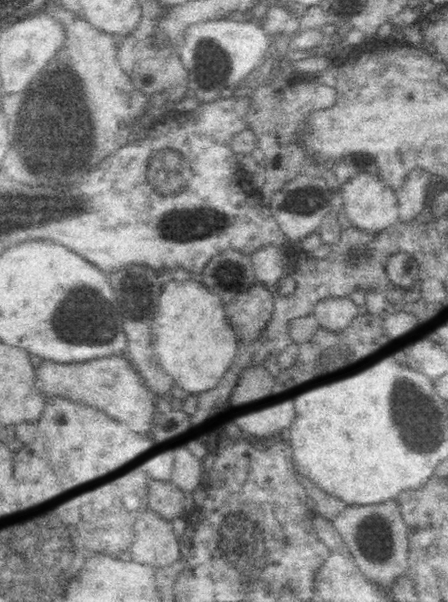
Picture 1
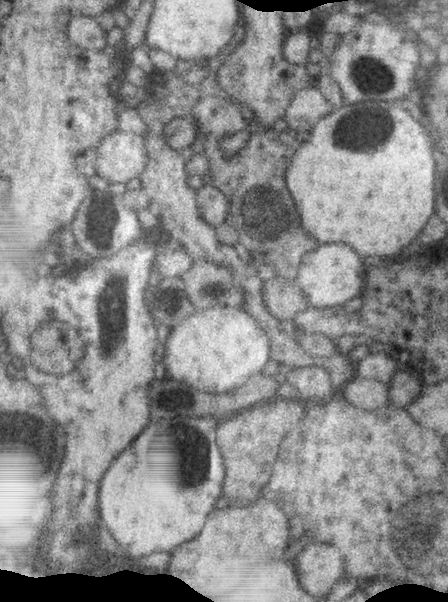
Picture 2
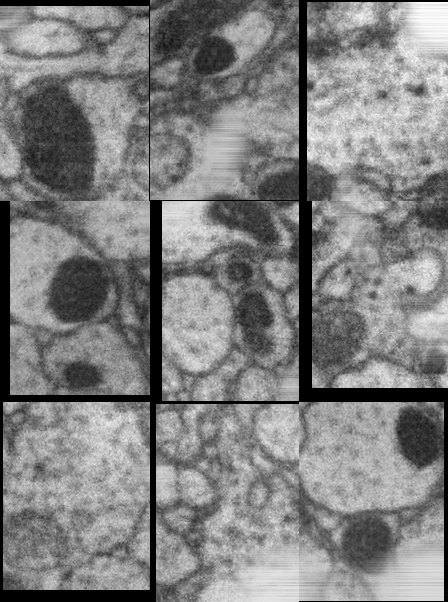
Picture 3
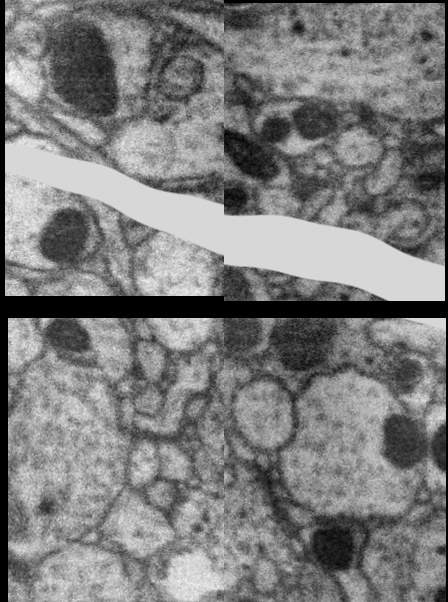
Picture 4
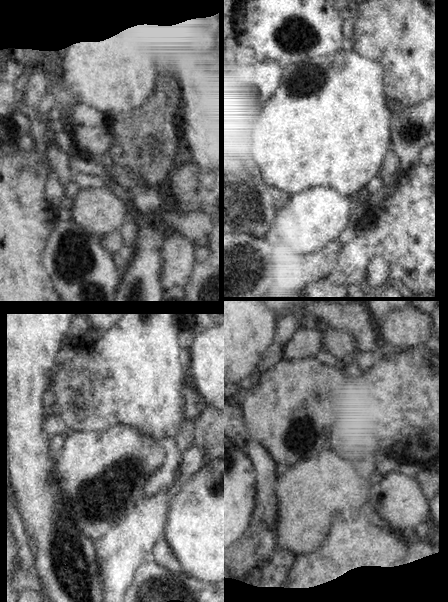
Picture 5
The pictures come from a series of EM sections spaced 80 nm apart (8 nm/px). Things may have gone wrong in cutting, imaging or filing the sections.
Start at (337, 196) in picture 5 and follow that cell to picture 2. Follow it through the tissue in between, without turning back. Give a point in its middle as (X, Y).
(331, 274)

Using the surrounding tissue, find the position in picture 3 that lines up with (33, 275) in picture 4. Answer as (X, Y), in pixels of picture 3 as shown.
(46, 333)

